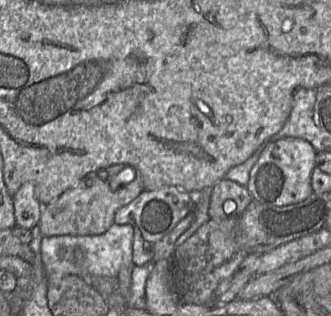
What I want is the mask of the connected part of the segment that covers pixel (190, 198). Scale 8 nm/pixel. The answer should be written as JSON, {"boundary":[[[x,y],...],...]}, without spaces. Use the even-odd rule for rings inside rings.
{"boundary":[[[166,186],[152,191],[144,190],[129,204],[121,207],[114,216],[114,224],[129,224],[134,227],[132,260],[135,266],[151,265],[153,245],[194,210],[194,195],[176,186]]]}

